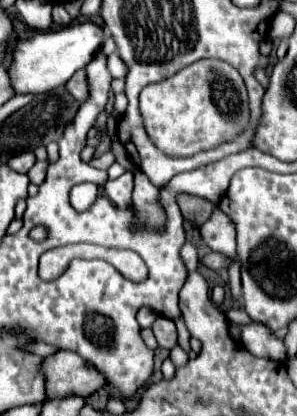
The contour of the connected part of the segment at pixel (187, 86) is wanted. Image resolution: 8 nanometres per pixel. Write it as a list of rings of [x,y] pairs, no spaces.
[[[198,61],[180,69],[176,75],[162,79],[160,83],[150,83],[140,93],[140,113],[144,119],[144,127],[152,143],[160,147],[160,151],[180,157],[180,155],[196,155],[200,151],[218,147],[220,143],[226,143],[230,139],[236,139],[246,127],[248,127],[248,93],[244,79],[240,79],[240,73],[224,61],[216,61],[216,67],[210,69],[198,69]]]

